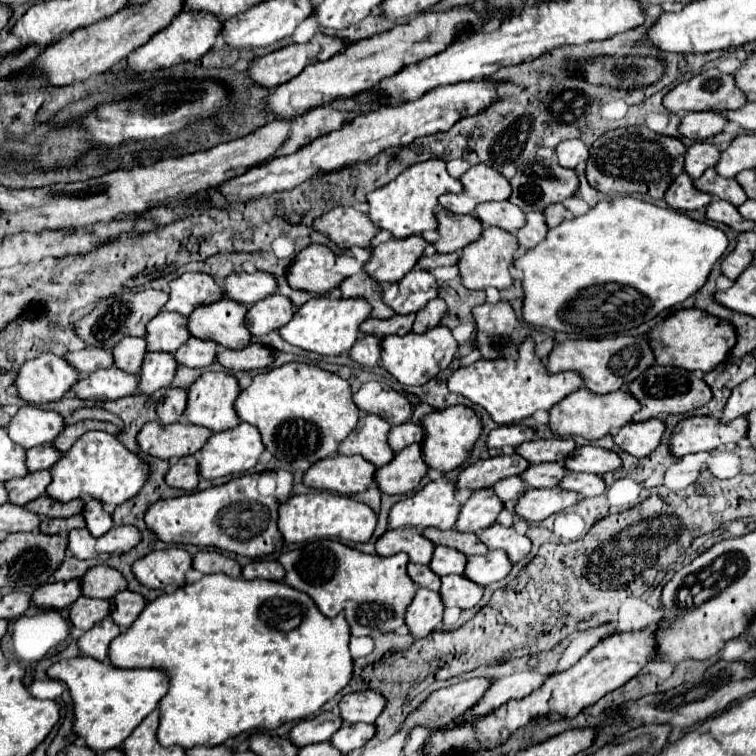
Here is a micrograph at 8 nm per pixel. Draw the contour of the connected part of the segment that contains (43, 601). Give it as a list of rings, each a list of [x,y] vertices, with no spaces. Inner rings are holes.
[[[73,579],[37,587],[31,595],[31,601],[35,603],[35,607],[41,609],[63,609],[69,607],[79,595],[81,595],[81,585],[77,579]]]

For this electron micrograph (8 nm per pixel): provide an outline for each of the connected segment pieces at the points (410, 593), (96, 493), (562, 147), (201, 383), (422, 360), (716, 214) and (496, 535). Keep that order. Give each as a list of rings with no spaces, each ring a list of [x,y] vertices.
[[[321,539],[283,553],[279,563],[285,569],[285,583],[307,593],[327,617],[345,613],[351,635],[389,633],[403,625],[405,609],[415,597],[417,585],[407,575],[409,557],[405,553],[379,557],[351,549],[339,541]]]
[[[89,431],[59,457],[59,461],[51,467],[51,475],[53,481],[47,487],[47,495],[55,501],[67,503],[71,499],[97,499],[101,503],[119,505],[139,493],[149,477],[149,467],[135,453],[127,451],[115,435]]]
[[[569,139],[569,141],[559,143],[555,153],[557,153],[559,165],[563,165],[567,169],[575,169],[579,163],[587,161],[587,157],[589,157],[589,151],[587,151],[585,143],[579,141],[579,139]]]
[[[207,371],[203,375],[197,377],[197,381],[187,389],[187,409],[183,411],[185,421],[193,423],[193,425],[201,425],[207,427],[211,433],[219,433],[219,431],[227,431],[233,429],[239,423],[239,417],[233,409],[233,401],[239,395],[239,383],[233,375],[229,373],[213,373]]]
[[[437,325],[423,335],[417,333],[407,333],[407,335],[387,335],[381,339],[381,359],[379,365],[385,367],[399,383],[403,385],[425,385],[429,379],[433,379],[439,371],[447,369],[451,363],[455,351],[457,351],[457,341],[453,339],[451,331],[443,325]]]
[[[713,199],[707,209],[705,209],[705,217],[709,221],[719,221],[719,223],[725,223],[729,225],[731,229],[735,231],[753,231],[755,229],[755,223],[753,221],[747,221],[743,219],[739,213],[737,213],[737,207],[733,207],[729,201],[721,201],[721,199]]]
[[[495,523],[495,525],[487,527],[487,529],[483,529],[477,537],[489,549],[503,549],[513,563],[521,561],[531,551],[531,541],[525,535],[519,535],[515,531],[515,527],[503,527],[503,525]]]

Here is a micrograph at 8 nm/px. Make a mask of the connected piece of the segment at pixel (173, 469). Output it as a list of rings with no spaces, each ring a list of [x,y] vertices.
[[[181,457],[177,461],[171,463],[167,475],[165,475],[167,485],[175,487],[175,489],[185,489],[191,491],[197,487],[199,483],[199,471],[197,471],[197,461],[195,457]]]

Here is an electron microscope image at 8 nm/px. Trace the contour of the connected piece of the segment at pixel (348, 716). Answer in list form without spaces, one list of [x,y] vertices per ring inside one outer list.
[[[377,691],[349,693],[339,701],[339,715],[347,723],[375,723],[385,709],[385,699]]]

